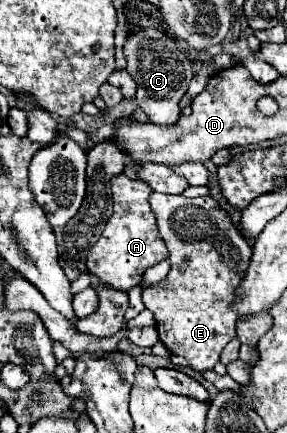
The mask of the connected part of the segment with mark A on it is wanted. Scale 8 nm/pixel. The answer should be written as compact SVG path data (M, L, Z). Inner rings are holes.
M123 173L113 177L113 215L107 221L107 227L99 241L89 249L87 269L97 275L103 283L113 289L129 291L141 283L141 275L147 267L157 265L159 259L165 259L167 247L159 237L153 211L149 207L151 187L143 181L133 181Z

